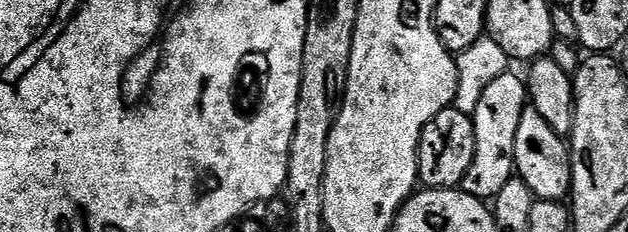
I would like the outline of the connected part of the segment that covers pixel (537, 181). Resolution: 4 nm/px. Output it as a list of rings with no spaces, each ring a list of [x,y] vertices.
[[[530,104],[524,107],[522,112],[522,120],[518,120],[518,136],[514,140],[514,156],[516,157],[516,174],[519,178],[524,181],[530,188],[530,192],[537,199],[543,200],[545,202],[559,202],[561,200],[567,199],[572,192],[572,156],[570,153],[570,146],[567,141],[561,135],[554,132],[554,128],[550,128],[550,124],[546,124],[546,120],[542,120],[540,113],[535,110]]]

